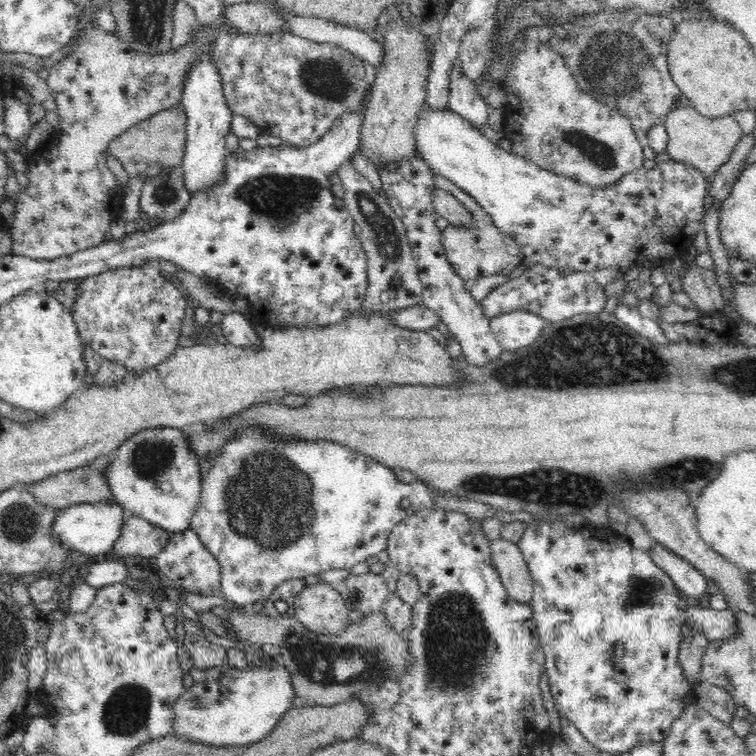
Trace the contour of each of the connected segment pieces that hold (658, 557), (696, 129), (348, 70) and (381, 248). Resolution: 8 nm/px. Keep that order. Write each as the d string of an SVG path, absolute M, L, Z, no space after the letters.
M654 544L645 551L652 561L674 581L678 590L692 600L697 600L707 592L707 578L692 567L686 559L682 559L662 544Z
M693 106L675 108L671 110L665 120L665 129L668 132L668 154L673 161L688 163L697 168L707 178L723 165L730 153L744 136L740 125L732 115L708 118L696 112Z
M222 28L211 56L221 73L223 93L233 114L249 118L261 133L274 134L283 143L302 148L321 140L340 116L367 108L376 74L376 68L366 59L340 46L318 43L290 32L248 35Z
M348 162L337 170L344 188L345 208L360 226L359 239L367 256L368 289L361 310L392 312L422 303L424 285L414 260L404 223L396 216L386 198L380 196L372 184Z

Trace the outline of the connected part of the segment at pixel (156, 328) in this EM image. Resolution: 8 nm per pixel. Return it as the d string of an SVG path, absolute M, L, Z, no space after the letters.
M146 261L144 264L113 268L102 274L82 279L78 284L71 315L85 346L97 352L104 361L119 362L129 372L142 372L168 360L168 356L185 343L180 330L187 307L185 291L178 283Z

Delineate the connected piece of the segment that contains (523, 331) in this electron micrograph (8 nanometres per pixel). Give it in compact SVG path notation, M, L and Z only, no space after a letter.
M512 310L491 318L489 325L504 351L517 351L532 344L546 326L538 314L526 310Z

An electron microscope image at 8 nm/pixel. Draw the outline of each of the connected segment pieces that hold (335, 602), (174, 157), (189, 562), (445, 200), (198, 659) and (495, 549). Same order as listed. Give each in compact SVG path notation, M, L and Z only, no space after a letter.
M327 582L305 586L294 598L295 618L314 634L342 634L349 626L349 608L345 605L342 595L334 585Z
M181 105L157 112L125 130L107 146L108 153L120 161L129 176L142 175L142 180L146 180L152 175L168 174L170 168L183 166L186 117Z
M192 531L176 532L168 539L168 544L156 558L156 564L162 574L168 576L175 585L185 588L186 591L201 594L202 596L219 595L221 566L214 555L202 545L202 540Z
M438 187L430 191L435 211L448 220L450 227L464 229L472 226L472 213L457 198Z
M184 618L184 640L183 644L192 658L193 666L204 670L209 668L227 667L227 650L222 646L217 648L204 636L203 630L198 627L197 622Z
M500 538L490 542L490 549L494 567L510 598L530 604L533 596L532 577L520 548L514 542Z

